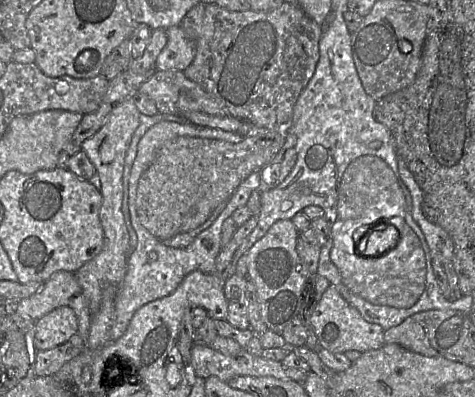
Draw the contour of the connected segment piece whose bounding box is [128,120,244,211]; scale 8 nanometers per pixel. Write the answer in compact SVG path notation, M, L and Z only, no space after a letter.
M164 120L153 125L145 132L138 142L137 154L133 162L129 178L129 210L131 209L131 211L136 211L137 188L140 177L155 159L159 148L165 142L181 136L210 138L231 143L238 143L244 138L241 134L236 132L229 132L218 128L197 126L188 121L178 122Z

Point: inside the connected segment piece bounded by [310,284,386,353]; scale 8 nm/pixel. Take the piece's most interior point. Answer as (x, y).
(339, 326)

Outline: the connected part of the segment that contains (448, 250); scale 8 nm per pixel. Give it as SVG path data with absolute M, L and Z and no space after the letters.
M398 156L398 170L399 170L401 179L403 180L404 184L407 186L407 188L409 189L411 193L412 200L413 200L413 210L412 210L413 218L419 224L419 226L421 227L425 235L428 246L431 250L431 255L433 258L433 267L434 267L434 260L454 260L455 259L455 245L454 245L454 241L452 237L445 229L432 223L425 216L422 210L422 202L424 198L423 191L418 185L418 183L416 182L406 162L399 156Z

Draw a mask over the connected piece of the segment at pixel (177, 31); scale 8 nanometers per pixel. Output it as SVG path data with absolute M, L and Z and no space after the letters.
M180 25L165 29L167 44L158 55L155 69L158 71L184 71L195 56L195 43L187 37Z

